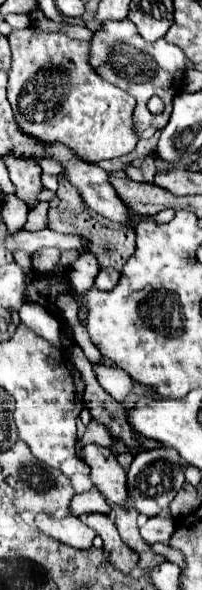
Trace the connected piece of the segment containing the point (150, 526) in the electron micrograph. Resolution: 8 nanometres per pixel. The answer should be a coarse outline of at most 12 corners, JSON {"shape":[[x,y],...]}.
{"shape":[[171,512],[141,524],[145,542],[167,542],[175,532]]}

